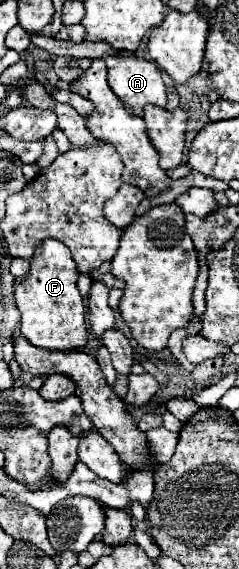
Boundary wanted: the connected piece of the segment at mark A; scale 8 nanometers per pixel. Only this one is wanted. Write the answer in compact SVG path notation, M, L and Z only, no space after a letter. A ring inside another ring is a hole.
M126 54L106 56L104 60L110 88L134 110L134 114L142 116L146 104L166 106L166 86L160 70L152 62Z

